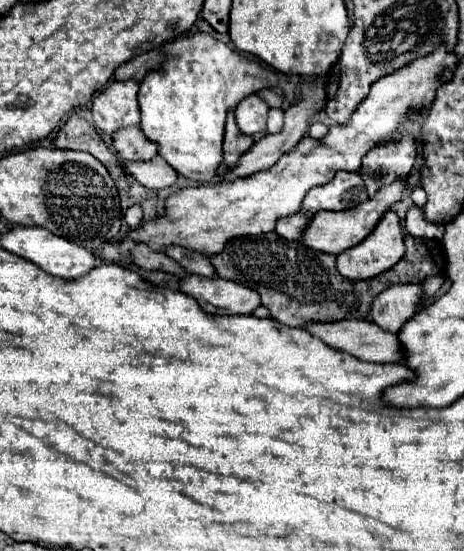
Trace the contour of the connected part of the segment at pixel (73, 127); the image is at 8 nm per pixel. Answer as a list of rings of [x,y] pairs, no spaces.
[[[71,115],[61,129],[57,131],[57,137],[53,141],[53,145],[57,149],[73,149],[73,151],[87,151],[91,153],[95,159],[99,159],[109,173],[119,173],[117,179],[125,181],[125,171],[119,163],[119,159],[113,155],[113,151],[103,143],[103,139],[99,137],[97,129],[87,123],[85,119]]]

